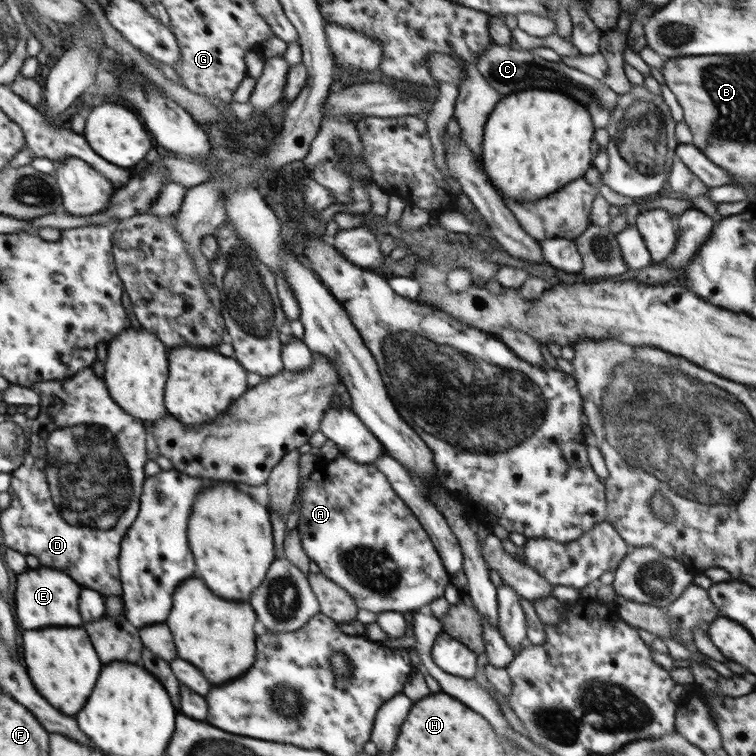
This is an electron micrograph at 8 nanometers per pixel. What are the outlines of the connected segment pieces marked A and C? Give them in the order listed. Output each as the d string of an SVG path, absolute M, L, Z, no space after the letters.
M341 454L333 461L319 459L318 466L309 476L299 478L299 488L301 488L302 494L297 504L299 508L299 521L296 528L301 535L302 548L308 555L308 558L320 567L320 573L326 578L330 578L332 582L336 582L338 586L342 586L342 588L354 598L358 608L364 608L364 610L370 610L370 612L375 612L376 614L386 611L405 613L422 608L422 606L430 604L433 600L436 600L436 598L444 596L444 590L446 590L448 584L451 584L452 578L445 569L436 547L433 545L429 534L416 518L416 515L396 494L396 491L388 482L386 475L382 471L378 471L374 465L364 465L352 461L349 457L345 457Z
M493 43L479 54L476 68L486 82L503 96L526 89L562 91L570 95L589 110L595 128L605 128L610 122L611 110L616 109L618 102L617 92L608 88L601 79L594 78L562 61L548 61L530 51L520 50L518 47L508 48Z

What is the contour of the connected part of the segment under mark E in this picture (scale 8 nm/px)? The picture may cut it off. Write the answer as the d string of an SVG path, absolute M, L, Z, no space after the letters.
M40 564L39 567L28 569L26 572L17 575L16 591L14 593L14 612L16 612L17 624L22 630L36 630L38 626L80 626L82 616L78 610L78 600L80 600L80 586L62 570L52 570Z

